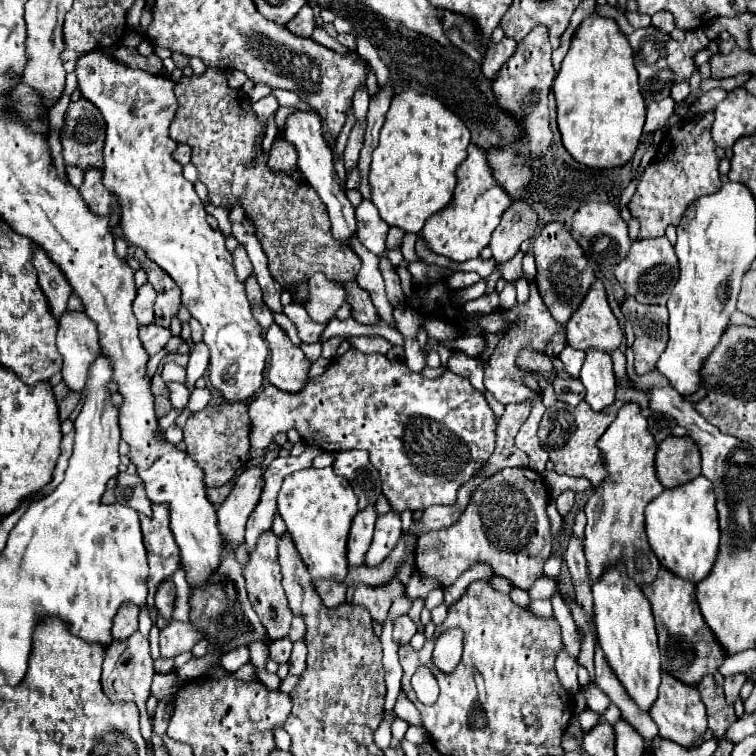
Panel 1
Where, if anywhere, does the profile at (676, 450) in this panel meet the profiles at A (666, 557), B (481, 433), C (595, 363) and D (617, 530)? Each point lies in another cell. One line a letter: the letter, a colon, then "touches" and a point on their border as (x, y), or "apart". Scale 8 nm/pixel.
A: touches (684, 483)
B: apart
C: apart
D: touches (655, 468)

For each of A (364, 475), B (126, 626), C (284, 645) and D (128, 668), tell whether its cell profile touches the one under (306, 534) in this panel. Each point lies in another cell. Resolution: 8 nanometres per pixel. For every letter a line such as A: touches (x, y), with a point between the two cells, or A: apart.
A: touches (350, 485)
B: apart
C: apart
D: apart

